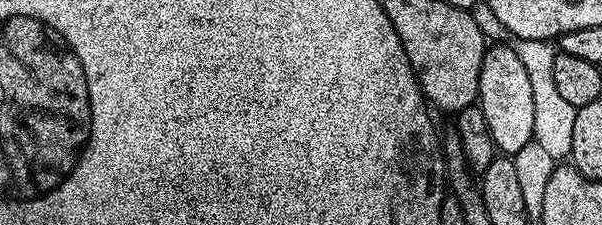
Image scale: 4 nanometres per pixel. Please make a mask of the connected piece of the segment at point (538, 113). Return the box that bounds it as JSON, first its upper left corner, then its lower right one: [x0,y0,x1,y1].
[514,39,576,161]

